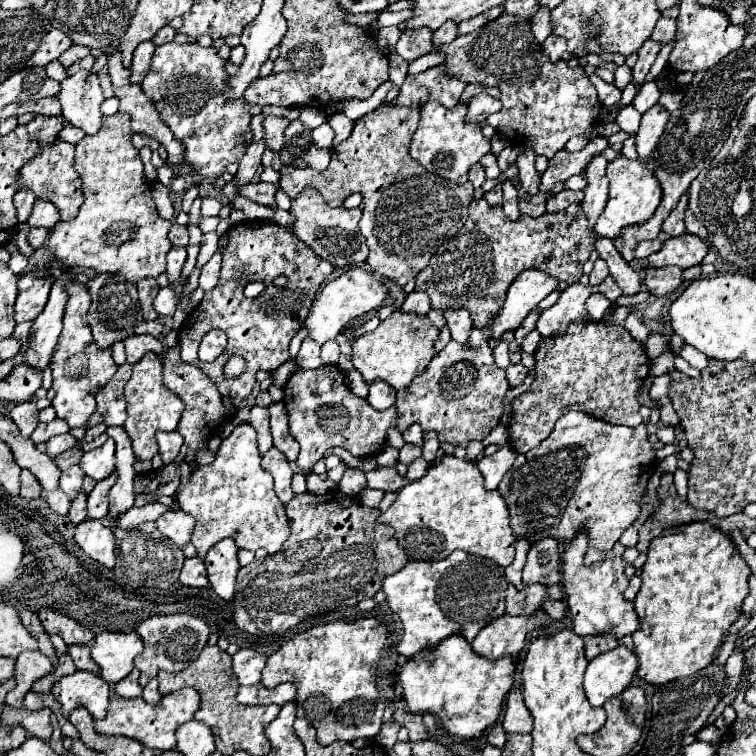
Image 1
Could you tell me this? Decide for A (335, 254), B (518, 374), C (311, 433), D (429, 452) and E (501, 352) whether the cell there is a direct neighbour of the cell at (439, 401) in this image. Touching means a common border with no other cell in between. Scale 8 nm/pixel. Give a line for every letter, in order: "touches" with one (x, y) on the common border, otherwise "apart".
A: apart
B: touches (506, 378)
C: touches (396, 414)
D: touches (436, 433)
E: touches (496, 363)

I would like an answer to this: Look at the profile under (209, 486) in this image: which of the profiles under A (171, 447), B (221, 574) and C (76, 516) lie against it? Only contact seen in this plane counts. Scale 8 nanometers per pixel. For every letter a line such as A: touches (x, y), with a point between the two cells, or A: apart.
A: apart
B: touches (222, 539)
C: apart

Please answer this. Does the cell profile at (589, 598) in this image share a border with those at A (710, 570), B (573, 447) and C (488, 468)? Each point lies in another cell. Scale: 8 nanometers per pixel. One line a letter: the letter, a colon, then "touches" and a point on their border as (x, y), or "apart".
A: touches (637, 616)
B: touches (586, 548)
C: apart

